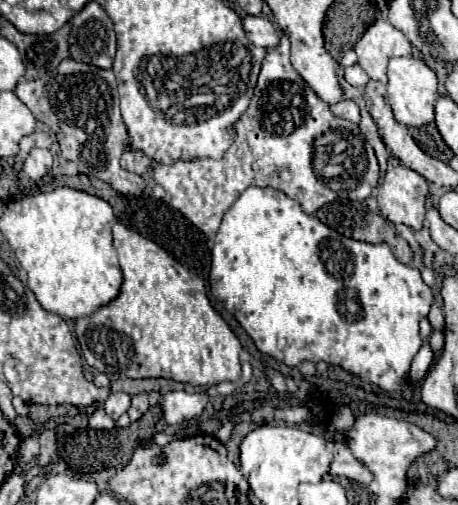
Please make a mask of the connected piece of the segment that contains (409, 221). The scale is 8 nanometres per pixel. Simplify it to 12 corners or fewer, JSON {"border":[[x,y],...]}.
{"border":[[400,164],[376,194],[380,216],[420,230],[428,180]]}

